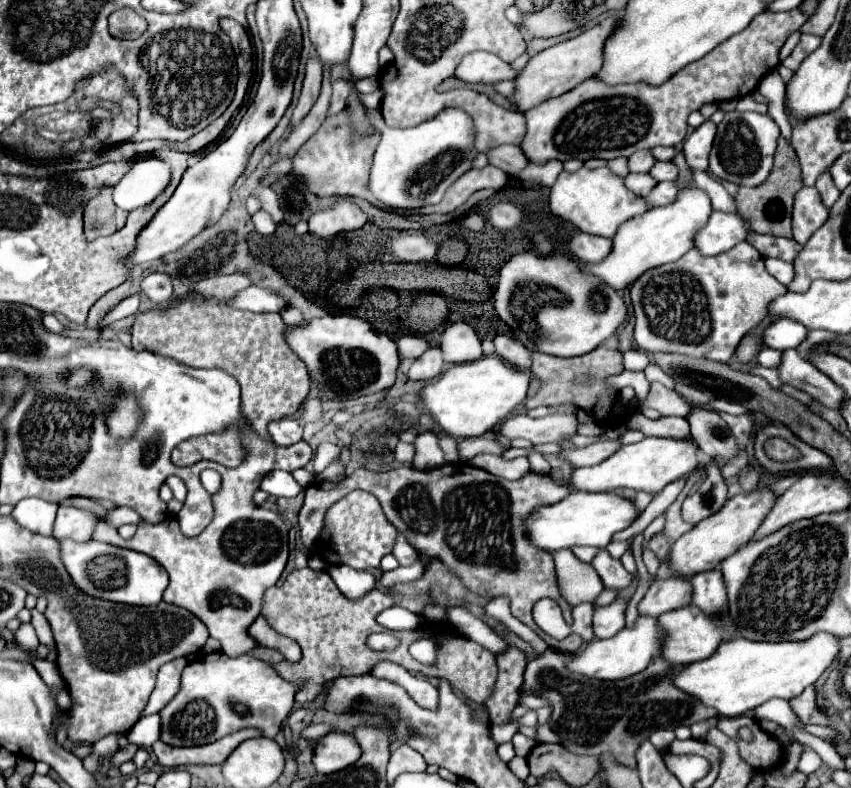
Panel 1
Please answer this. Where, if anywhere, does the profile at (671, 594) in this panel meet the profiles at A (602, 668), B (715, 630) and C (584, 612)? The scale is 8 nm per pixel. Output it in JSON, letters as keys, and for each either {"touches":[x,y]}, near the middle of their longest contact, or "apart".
{"A":{"touches":[648,616]},"B":{"touches":[673,609]},"C":"apart"}

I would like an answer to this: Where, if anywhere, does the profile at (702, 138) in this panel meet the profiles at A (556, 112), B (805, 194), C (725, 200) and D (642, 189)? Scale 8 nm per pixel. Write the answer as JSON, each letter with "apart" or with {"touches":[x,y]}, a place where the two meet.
{"A":{"touches":[685,137]},"B":"apart","C":{"touches":[700,170]},"D":"apart"}

